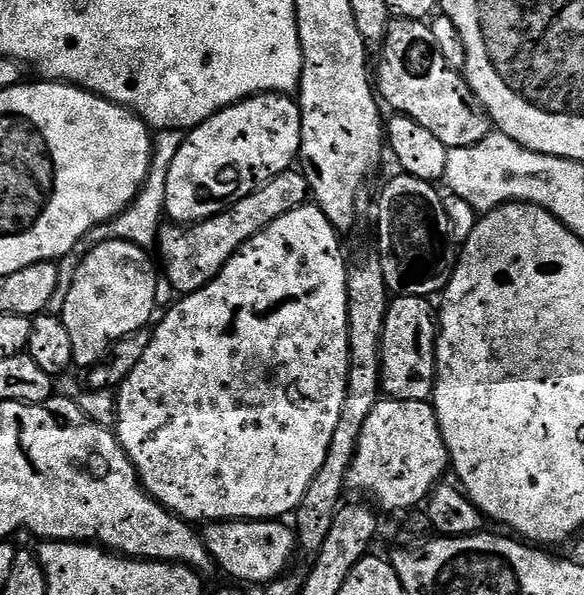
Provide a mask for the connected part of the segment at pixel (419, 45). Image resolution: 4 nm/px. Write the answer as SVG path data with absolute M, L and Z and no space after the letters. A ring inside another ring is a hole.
M395 18L386 38L380 44L382 56L376 67L376 91L381 102L391 107L391 112L406 115L412 121L424 125L447 148L467 147L484 141L492 134L490 114L466 84L461 71L453 71L444 61L440 49L436 49L436 37L429 26L417 19Z

